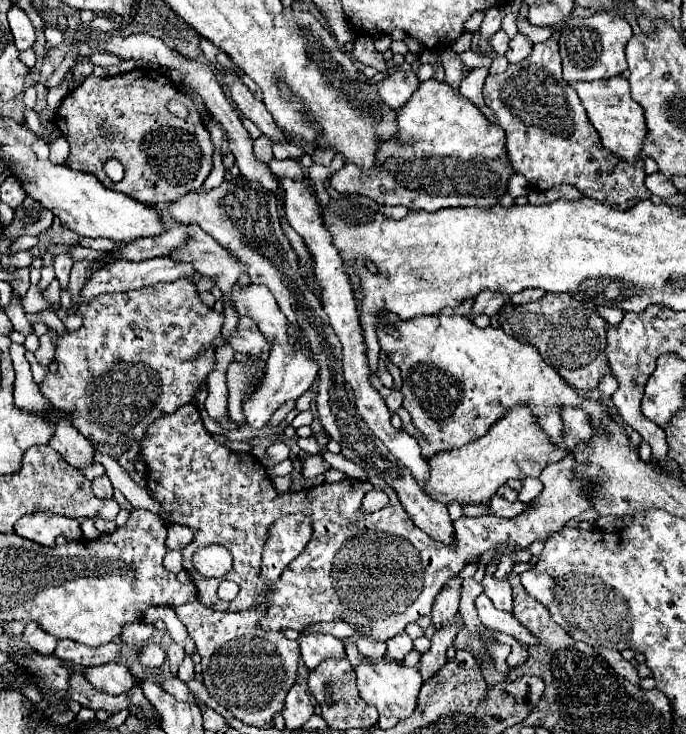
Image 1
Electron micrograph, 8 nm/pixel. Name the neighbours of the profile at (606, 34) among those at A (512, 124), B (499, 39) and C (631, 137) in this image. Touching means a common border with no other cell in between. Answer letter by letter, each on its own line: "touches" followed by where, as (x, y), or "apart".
A: touches (561, 62)
B: apart
C: touches (595, 80)

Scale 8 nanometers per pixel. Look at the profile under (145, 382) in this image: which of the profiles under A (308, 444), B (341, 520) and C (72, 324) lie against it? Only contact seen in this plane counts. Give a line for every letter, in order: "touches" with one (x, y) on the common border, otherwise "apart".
A: apart
B: touches (159, 417)
C: touches (81, 323)

